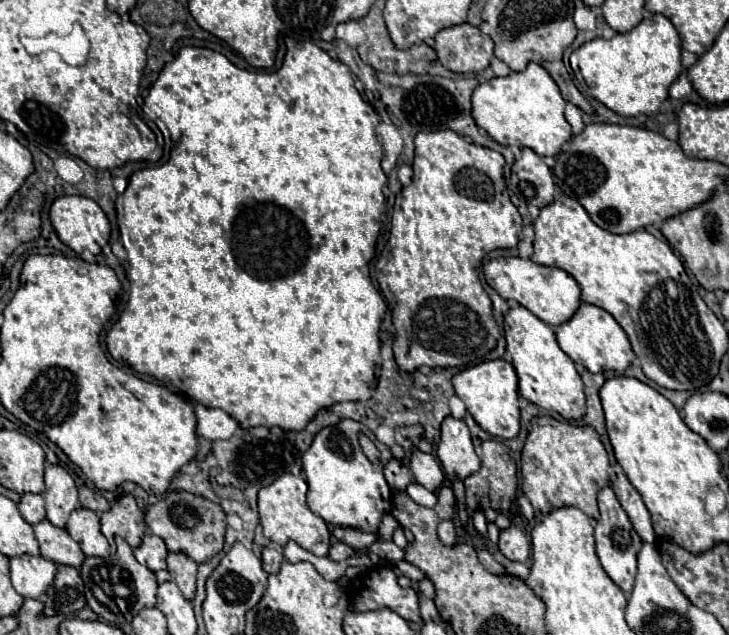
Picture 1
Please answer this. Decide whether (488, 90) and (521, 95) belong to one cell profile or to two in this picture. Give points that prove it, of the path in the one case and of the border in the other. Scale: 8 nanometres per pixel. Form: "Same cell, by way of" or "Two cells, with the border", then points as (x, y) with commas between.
Same cell, by way of (517, 106)

